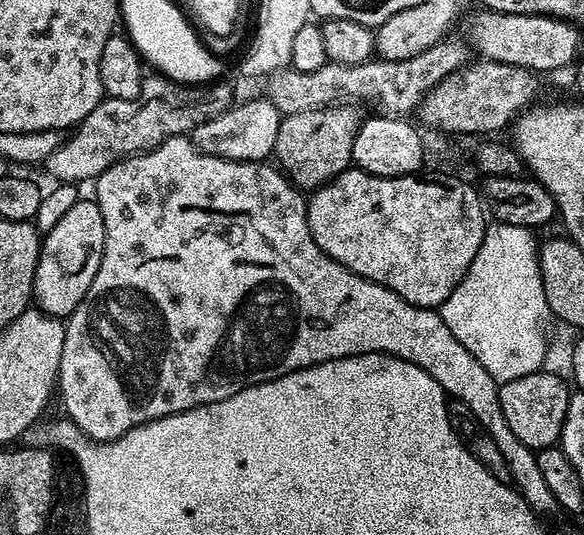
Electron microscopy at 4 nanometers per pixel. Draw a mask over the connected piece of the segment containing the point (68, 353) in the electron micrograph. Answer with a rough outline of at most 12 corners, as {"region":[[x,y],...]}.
{"region":[[189,137],[93,179],[56,390],[94,441],[391,354],[557,511],[437,309]]}

